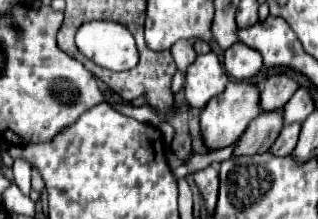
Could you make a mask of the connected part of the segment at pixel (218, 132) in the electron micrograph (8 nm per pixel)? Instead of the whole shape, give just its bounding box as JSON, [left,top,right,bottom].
[200,80,260,150]

